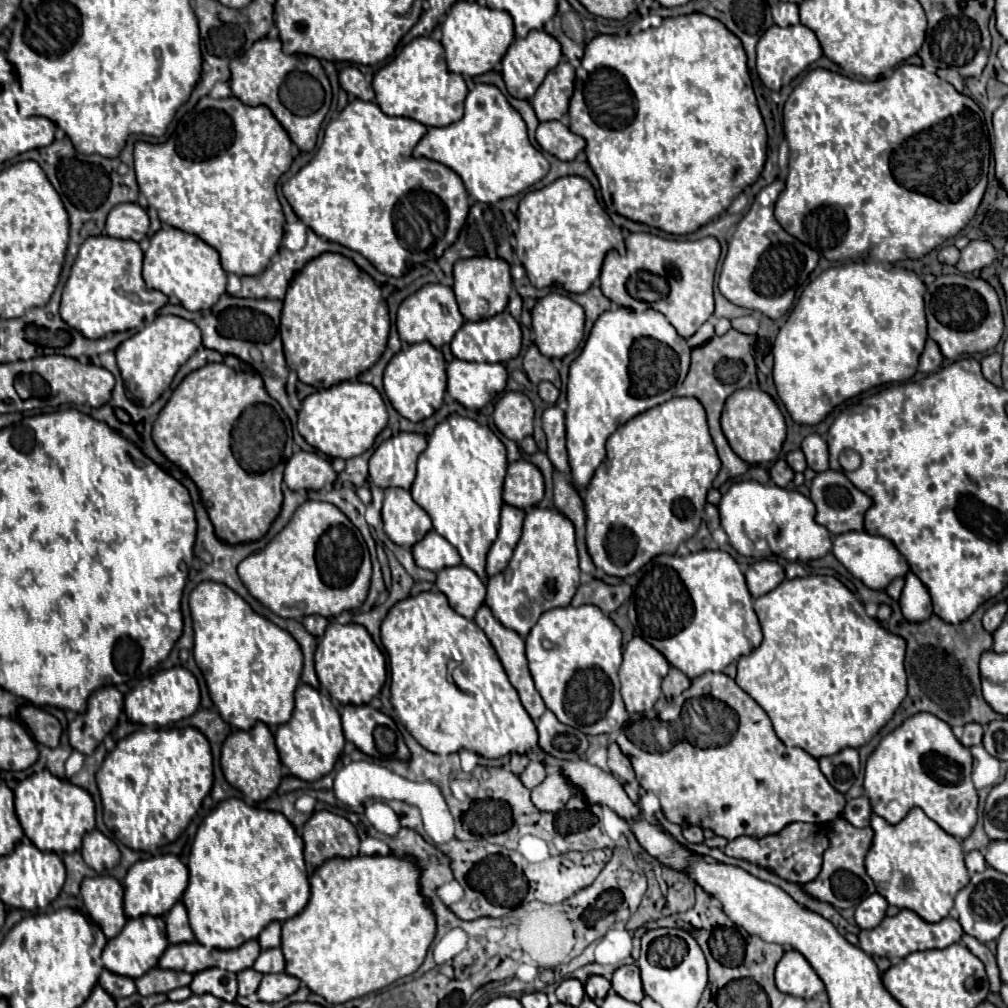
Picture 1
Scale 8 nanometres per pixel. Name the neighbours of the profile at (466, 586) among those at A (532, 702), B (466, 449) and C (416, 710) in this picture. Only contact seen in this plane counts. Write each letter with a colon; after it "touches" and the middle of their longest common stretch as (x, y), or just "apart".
A: touches (477, 610)
B: touches (473, 571)
C: touches (452, 607)

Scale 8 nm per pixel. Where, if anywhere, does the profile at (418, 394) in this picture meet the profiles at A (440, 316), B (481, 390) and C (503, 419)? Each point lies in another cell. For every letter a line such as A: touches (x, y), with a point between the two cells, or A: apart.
A: touches (426, 341)
B: touches (446, 377)
C: apart

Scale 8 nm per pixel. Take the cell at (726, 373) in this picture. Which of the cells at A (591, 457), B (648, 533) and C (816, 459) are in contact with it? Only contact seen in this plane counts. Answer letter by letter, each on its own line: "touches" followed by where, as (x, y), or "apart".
A: touches (687, 372)
B: touches (708, 430)
C: apart

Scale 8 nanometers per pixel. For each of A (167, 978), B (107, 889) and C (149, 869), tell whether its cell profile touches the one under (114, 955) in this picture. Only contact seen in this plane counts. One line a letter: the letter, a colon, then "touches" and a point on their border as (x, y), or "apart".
A: touches (145, 972)
B: touches (118, 931)
C: touches (145, 914)

